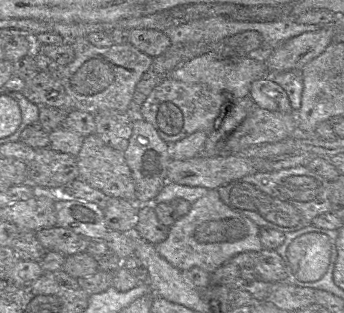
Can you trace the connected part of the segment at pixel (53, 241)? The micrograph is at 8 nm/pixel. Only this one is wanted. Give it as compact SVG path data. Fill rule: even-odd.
M54 226L36 231L35 237L46 251L54 251L63 256L86 253L88 240L71 230Z

